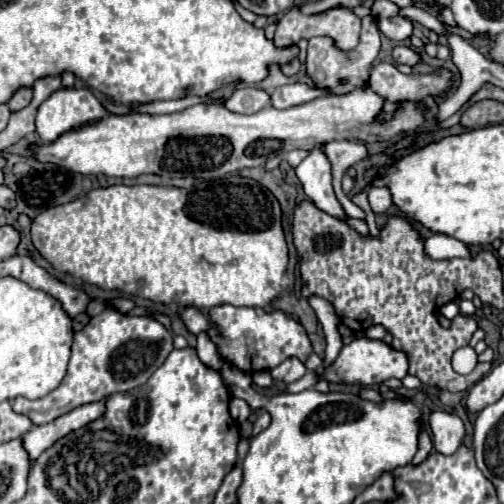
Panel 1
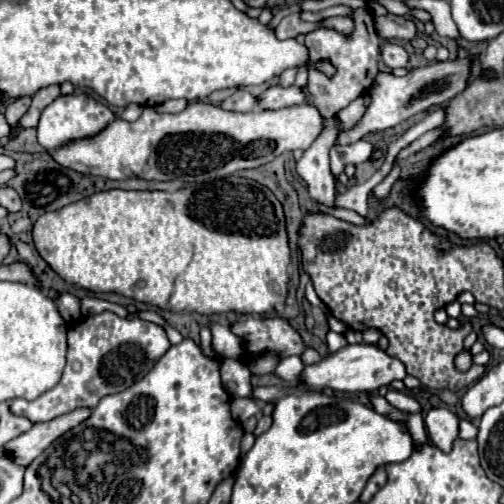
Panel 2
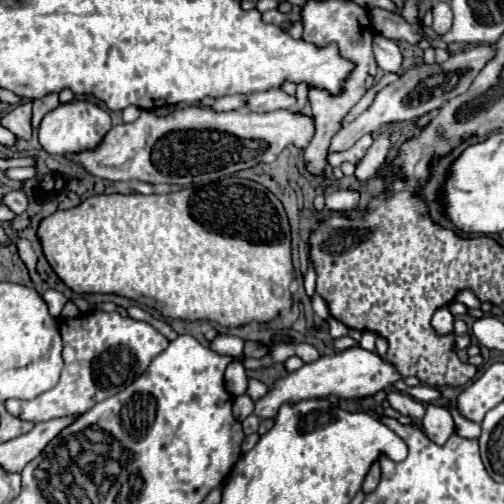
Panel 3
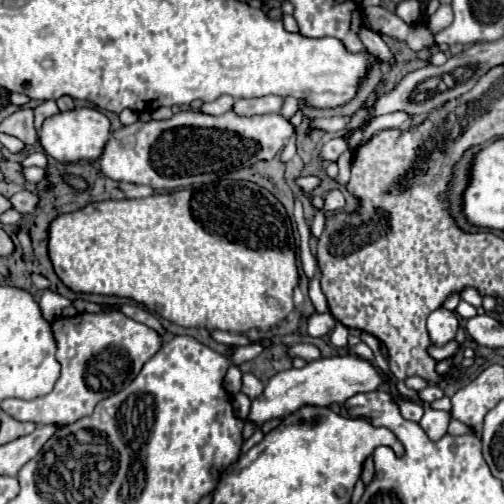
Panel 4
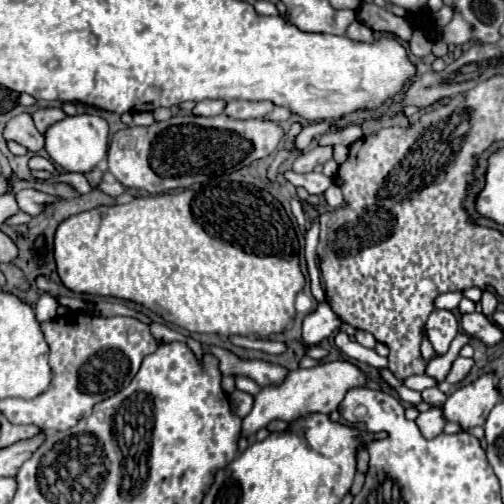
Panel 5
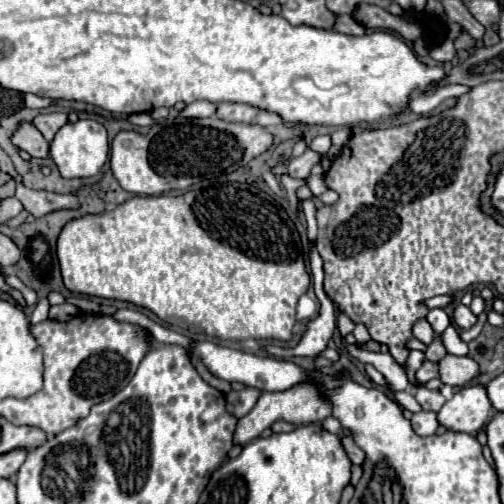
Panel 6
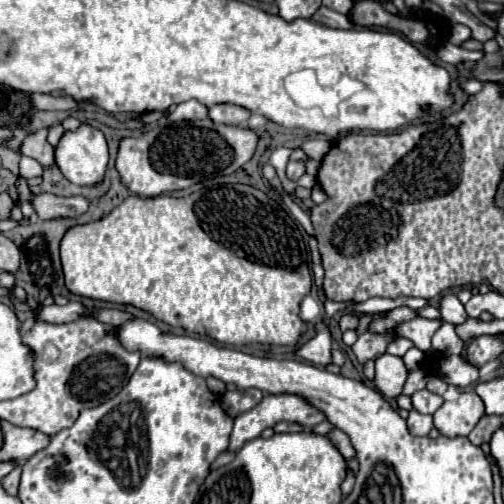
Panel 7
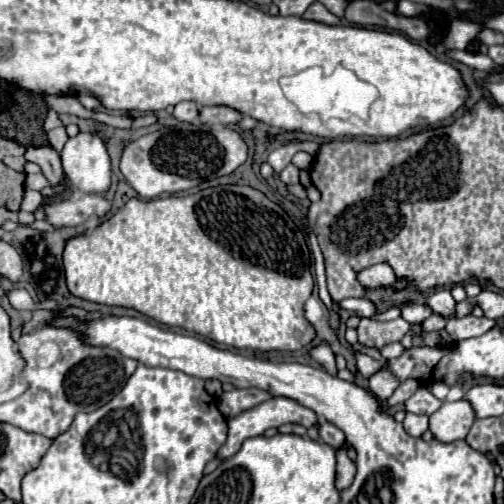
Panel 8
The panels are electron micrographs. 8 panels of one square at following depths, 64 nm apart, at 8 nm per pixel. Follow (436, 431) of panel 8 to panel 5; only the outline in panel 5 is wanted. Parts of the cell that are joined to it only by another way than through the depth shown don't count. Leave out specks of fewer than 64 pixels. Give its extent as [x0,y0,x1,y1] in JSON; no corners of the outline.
[442,374,498,430]

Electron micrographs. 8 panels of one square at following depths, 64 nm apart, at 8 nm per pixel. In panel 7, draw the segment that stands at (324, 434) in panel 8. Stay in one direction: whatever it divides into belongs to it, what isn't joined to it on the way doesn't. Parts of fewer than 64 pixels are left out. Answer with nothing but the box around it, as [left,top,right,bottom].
[326,430,356,460]

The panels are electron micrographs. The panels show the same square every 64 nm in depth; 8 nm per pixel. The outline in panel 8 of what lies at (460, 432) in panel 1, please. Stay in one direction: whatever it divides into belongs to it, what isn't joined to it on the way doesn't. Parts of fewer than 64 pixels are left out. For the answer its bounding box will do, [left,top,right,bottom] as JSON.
[404,412,428,438]

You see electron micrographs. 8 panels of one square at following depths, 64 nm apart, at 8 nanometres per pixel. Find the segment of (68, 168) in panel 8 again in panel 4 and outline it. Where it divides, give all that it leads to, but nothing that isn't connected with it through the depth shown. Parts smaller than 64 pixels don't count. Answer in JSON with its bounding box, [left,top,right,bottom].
[40,108,110,164]

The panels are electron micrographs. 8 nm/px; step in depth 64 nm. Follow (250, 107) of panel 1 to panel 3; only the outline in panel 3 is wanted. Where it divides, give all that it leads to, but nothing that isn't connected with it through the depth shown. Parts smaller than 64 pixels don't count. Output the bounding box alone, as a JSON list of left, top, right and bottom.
[212,96,244,112]

